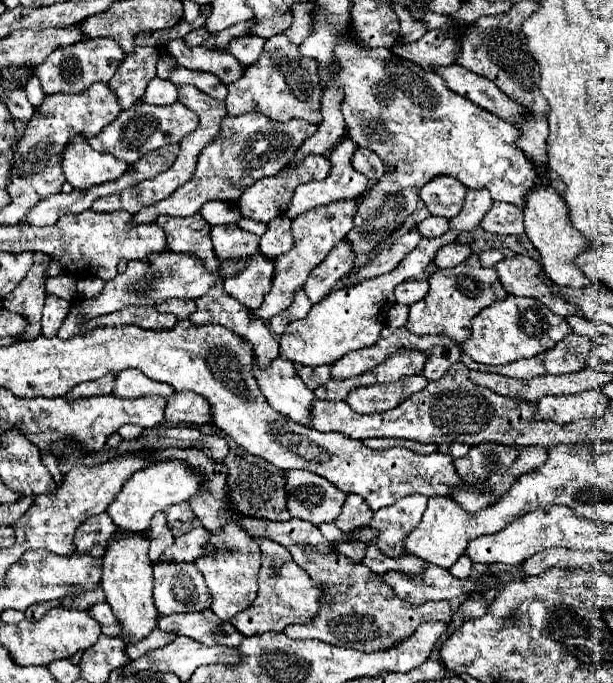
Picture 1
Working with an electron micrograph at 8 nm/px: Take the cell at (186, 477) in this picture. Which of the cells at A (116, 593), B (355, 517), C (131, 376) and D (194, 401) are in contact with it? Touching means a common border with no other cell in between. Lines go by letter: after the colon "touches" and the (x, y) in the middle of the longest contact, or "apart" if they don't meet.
A: touches (131, 531)
B: apart
C: apart
D: apart

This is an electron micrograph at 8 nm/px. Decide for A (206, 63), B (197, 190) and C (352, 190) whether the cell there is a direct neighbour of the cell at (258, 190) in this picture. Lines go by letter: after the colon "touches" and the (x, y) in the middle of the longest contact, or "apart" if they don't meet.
A: apart
B: touches (260, 179)
C: touches (309, 181)

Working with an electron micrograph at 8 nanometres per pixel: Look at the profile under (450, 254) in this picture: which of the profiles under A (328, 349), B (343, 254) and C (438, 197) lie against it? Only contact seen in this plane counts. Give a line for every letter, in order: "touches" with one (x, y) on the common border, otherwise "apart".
A: touches (442, 247)
B: apart
C: apart

